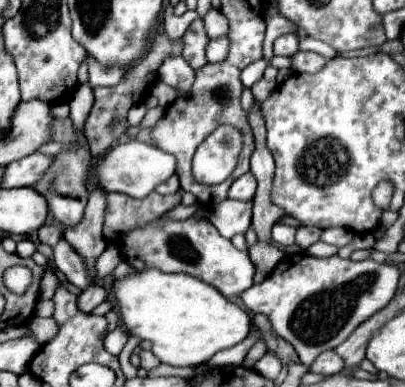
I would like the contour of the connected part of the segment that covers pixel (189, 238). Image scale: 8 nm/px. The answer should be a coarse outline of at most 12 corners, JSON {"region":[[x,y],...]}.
{"region":[[207,220],[139,228],[125,260],[191,274],[223,296],[253,286],[255,264]]}

